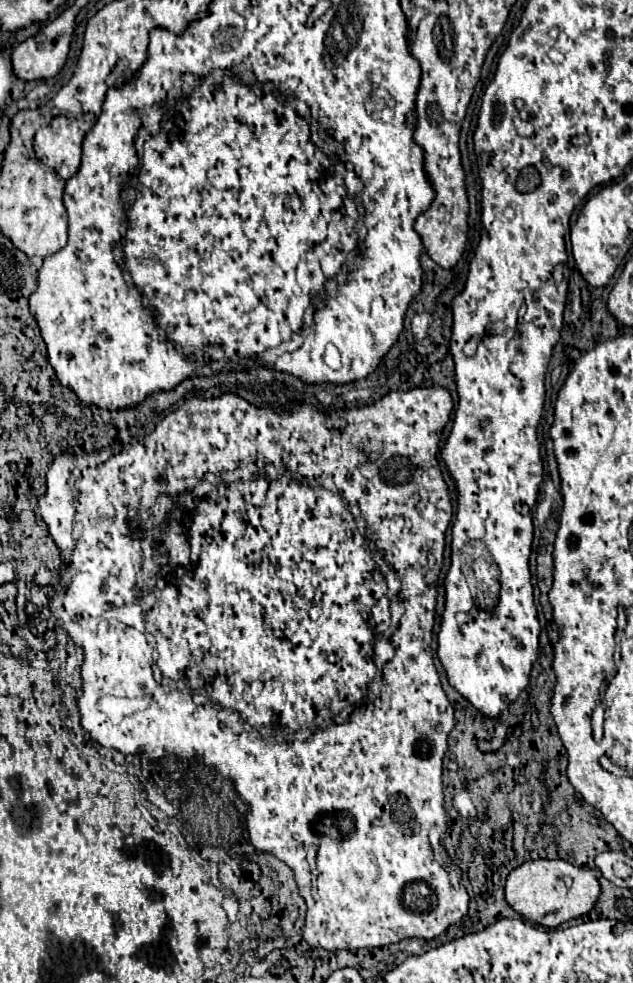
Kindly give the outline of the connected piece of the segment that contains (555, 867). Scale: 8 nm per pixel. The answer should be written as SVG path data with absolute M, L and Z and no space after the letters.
M528 860L514 868L506 878L506 902L526 920L556 928L562 922L578 918L592 910L600 896L600 884L596 872L590 868L574 866L566 860Z

